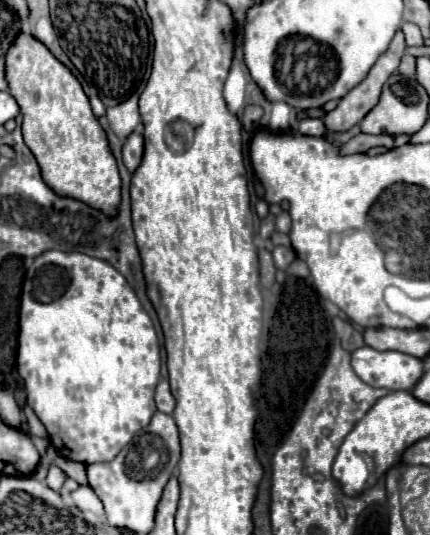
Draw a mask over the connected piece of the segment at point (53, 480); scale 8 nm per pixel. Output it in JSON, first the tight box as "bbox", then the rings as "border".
{"bbox":[46,466,66,490],"border":[[[50,466],[48,476],[46,476],[46,484],[48,484],[52,490],[60,490],[64,482],[66,482],[66,474],[64,474],[58,466]]]}

